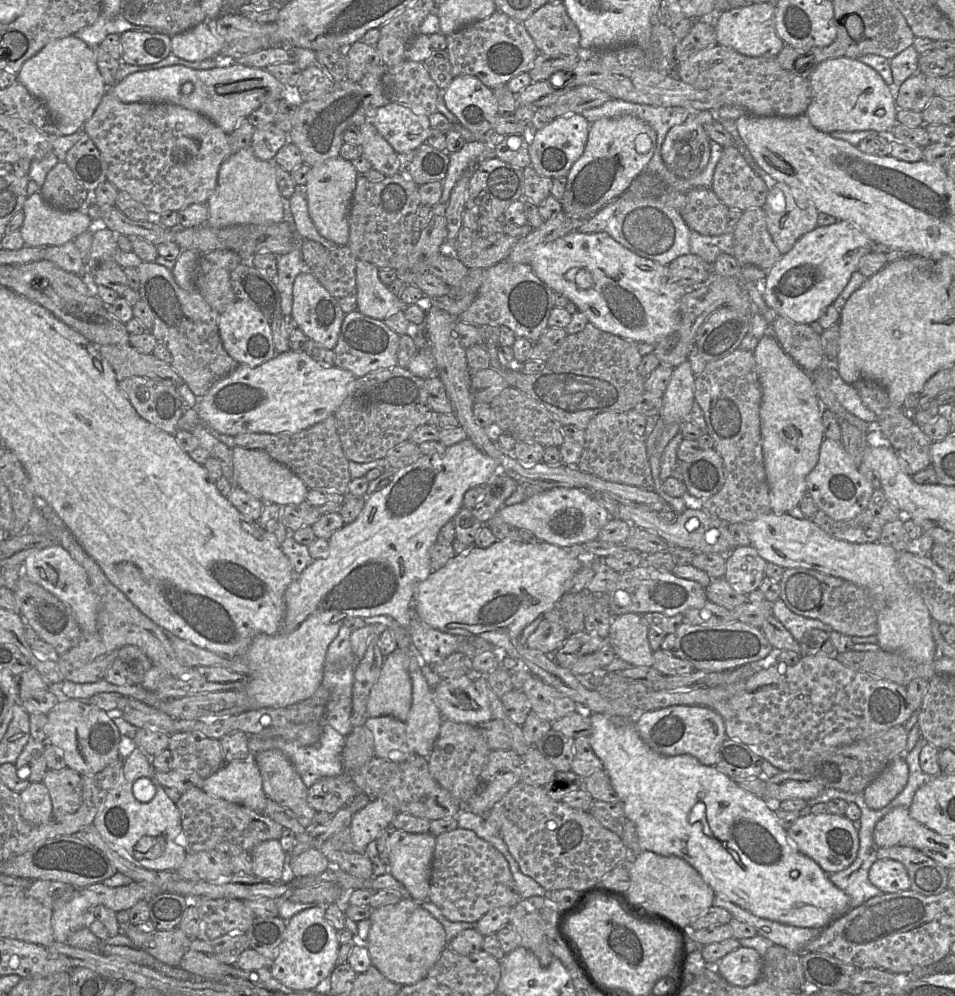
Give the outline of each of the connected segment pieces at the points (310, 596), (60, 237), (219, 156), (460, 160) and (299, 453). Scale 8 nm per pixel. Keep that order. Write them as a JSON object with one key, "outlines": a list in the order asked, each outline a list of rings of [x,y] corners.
{"outlines":[[[[470,439],[446,447],[443,452],[432,455],[423,455],[416,462],[396,469],[390,483],[381,490],[370,495],[358,518],[341,529],[337,530],[328,540],[329,549],[327,554],[318,560],[314,560],[301,574],[295,577],[289,585],[285,594],[285,615],[281,630],[274,635],[259,635],[256,637],[246,652],[243,654],[249,665],[248,682],[243,691],[252,700],[252,708],[282,708],[302,702],[317,691],[323,681],[325,658],[327,648],[332,640],[337,636],[338,631],[344,622],[353,617],[374,617],[385,615],[397,621],[405,629],[408,628],[414,616],[414,592],[416,586],[427,579],[432,573],[430,567],[431,547],[437,542],[437,535],[443,525],[452,521],[455,514],[462,508],[462,501],[465,492],[478,485],[485,485],[486,482],[499,470],[498,462],[492,457],[482,452]]],[[[41,193],[27,197],[22,212],[24,220],[19,229],[27,247],[56,247],[73,241],[80,234],[91,231],[92,219],[85,211],[63,211],[49,205]]],[[[108,91],[82,129],[106,163],[106,180],[119,192],[126,192],[142,203],[155,216],[180,211],[191,204],[205,204],[217,186],[221,165],[232,154],[228,134],[207,117],[174,104],[123,103]]],[[[480,139],[467,140],[461,149],[449,154],[447,173],[442,181],[440,203],[447,203],[452,188],[464,172],[472,166],[477,166],[490,155],[493,155],[492,144]]],[[[334,415],[295,434],[243,433],[234,436],[234,442],[246,449],[265,451],[272,459],[287,466],[308,489],[329,489],[345,496],[348,494],[352,479],[349,460],[343,451]]]]}

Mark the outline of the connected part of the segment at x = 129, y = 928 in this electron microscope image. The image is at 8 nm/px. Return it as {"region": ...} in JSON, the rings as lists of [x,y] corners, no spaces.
{"region":[[[127,922],[120,924],[120,932],[155,959],[172,967],[180,967],[181,959],[192,941],[179,927],[144,933]]]}

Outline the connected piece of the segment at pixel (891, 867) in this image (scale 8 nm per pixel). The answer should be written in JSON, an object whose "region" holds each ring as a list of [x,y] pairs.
{"region":[[[893,859],[874,862],[869,870],[868,879],[883,893],[910,890],[910,880],[905,866]]]}

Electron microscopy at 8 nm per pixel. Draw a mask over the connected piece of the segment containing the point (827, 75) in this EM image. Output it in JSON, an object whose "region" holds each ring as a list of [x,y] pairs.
{"region":[[[839,57],[821,62],[809,77],[812,99],[804,113],[817,130],[854,132],[874,130],[885,133],[896,120],[897,106],[881,75],[858,59]]]}

